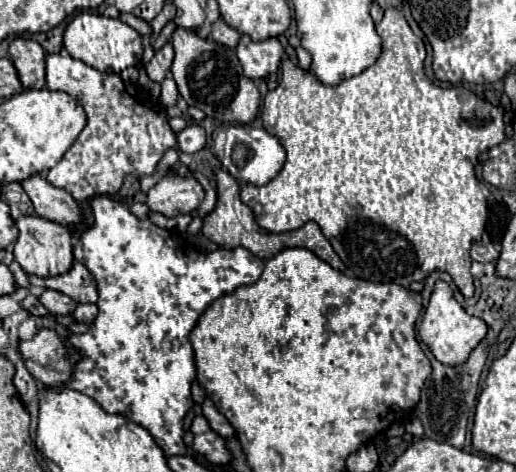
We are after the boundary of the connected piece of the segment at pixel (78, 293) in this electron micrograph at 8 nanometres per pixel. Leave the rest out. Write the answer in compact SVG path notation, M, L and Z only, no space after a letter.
M75 262L67 274L49 276L45 280L39 276L29 276L29 282L33 286L43 286L43 288L63 292L69 298L73 298L77 304L97 302L97 284L95 284L93 276L89 274L89 270L81 262Z

